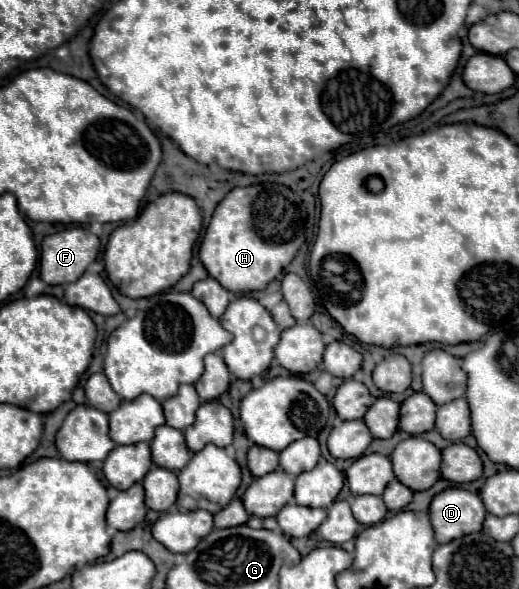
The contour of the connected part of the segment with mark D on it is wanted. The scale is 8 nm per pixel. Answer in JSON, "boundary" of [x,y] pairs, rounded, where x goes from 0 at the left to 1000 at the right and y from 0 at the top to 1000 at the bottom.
{"boundary":[[[861,829],[830,852],[827,876],[838,917],[857,924],[896,907],[923,903],[934,883],[934,859],[923,839],[896,829]]]}

